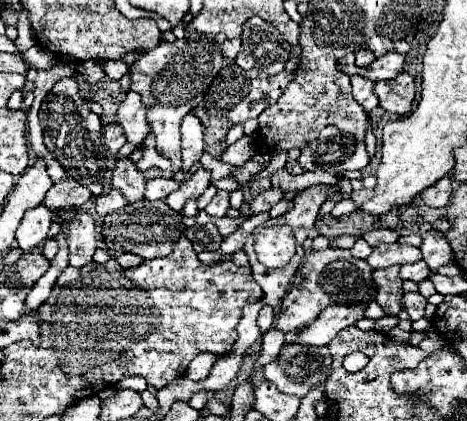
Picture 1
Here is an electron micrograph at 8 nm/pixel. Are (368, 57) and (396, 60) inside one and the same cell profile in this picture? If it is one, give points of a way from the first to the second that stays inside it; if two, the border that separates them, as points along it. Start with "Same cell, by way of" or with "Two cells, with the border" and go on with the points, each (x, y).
Two cells, with the border (339, 63), (343, 66), (353, 65), (359, 66), (359, 68), (366, 68), (377, 57)

